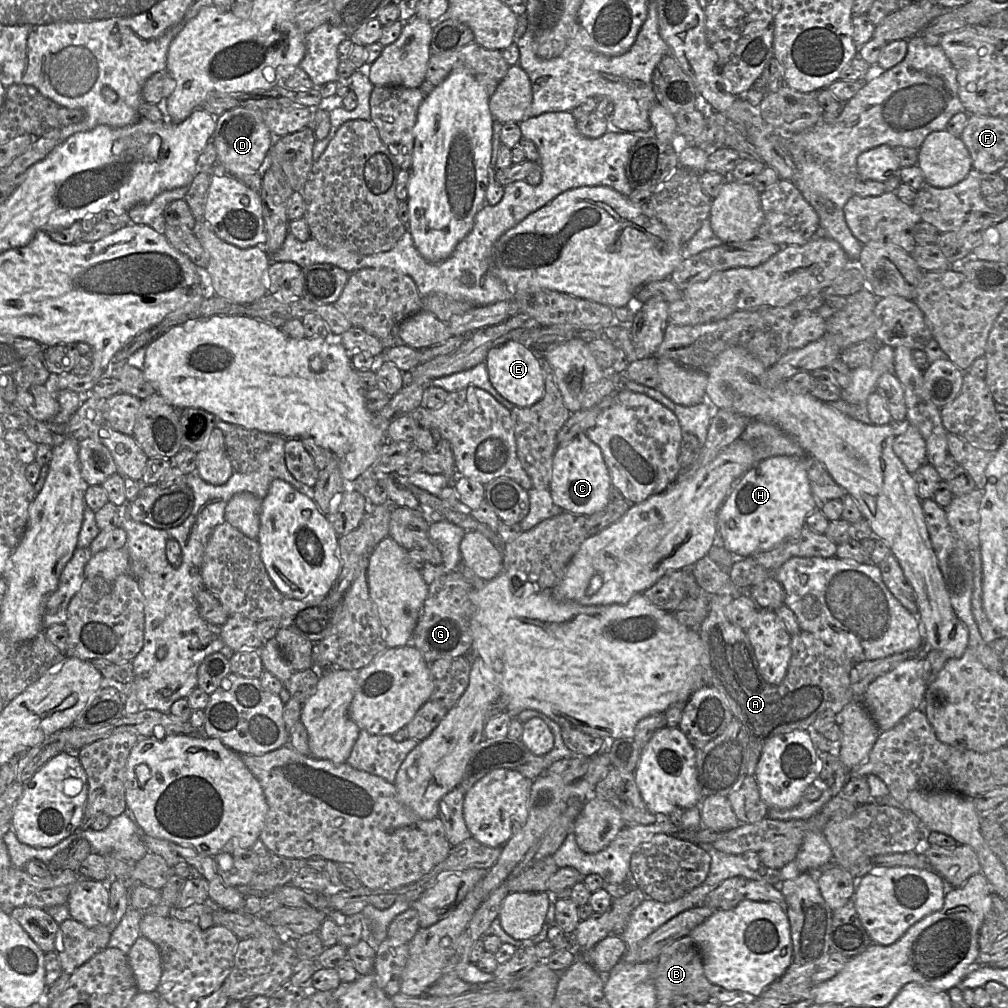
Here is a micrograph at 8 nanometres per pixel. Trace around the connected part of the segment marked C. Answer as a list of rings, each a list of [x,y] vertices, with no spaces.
[[[579,433],[565,445],[557,447],[552,462],[550,492],[554,503],[564,511],[590,516],[609,502],[611,476],[602,450],[586,433]]]

